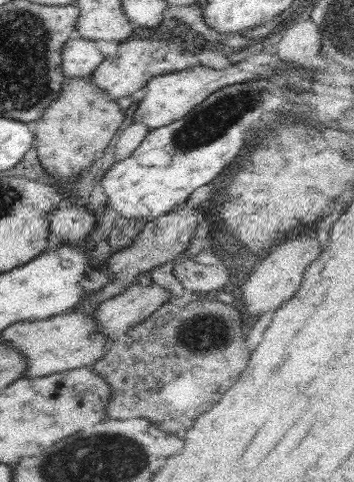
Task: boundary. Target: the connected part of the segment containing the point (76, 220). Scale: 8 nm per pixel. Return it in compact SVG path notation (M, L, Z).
M79 205L56 208L48 215L49 231L54 241L82 242L92 229L96 229L98 215L94 206L93 210Z

